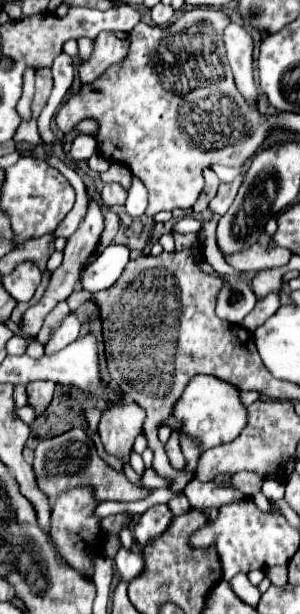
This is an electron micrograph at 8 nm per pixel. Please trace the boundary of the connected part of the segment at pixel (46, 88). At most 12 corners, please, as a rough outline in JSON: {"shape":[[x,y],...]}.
{"shape":[[51,69],[35,71],[35,97],[31,115],[39,117],[45,107],[53,79]]}

